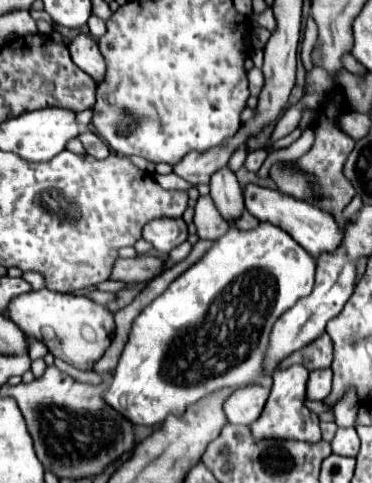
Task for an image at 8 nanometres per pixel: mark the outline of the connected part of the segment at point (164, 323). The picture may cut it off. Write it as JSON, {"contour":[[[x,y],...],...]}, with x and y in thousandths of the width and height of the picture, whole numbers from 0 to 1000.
{"contour":[[[696,462],[691,474],[648,478],[621,470],[573,503],[556,528],[481,569],[444,607],[433,607],[358,665],[347,706],[309,760],[282,830],[363,880],[422,880],[449,859],[492,859],[508,839],[599,801],[707,797],[728,801],[728,781],[707,772],[707,735],[723,710],[734,669],[798,619],[841,598],[847,536],[755,470]]]}

